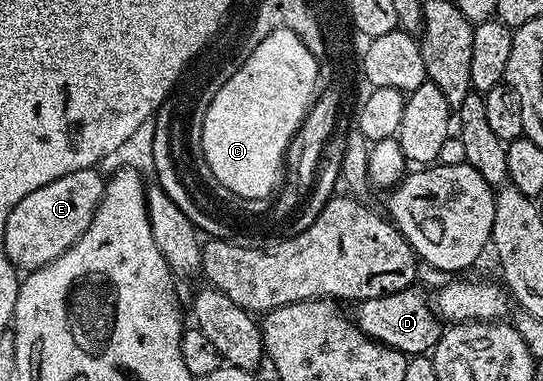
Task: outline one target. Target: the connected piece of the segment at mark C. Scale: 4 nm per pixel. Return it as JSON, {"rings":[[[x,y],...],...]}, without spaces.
{"rings":[[[274,31],[254,48],[246,62],[218,89],[202,124],[201,147],[206,164],[218,181],[228,182],[238,194],[268,194],[268,186],[276,182],[276,166],[280,166],[284,142],[296,137],[300,123],[317,97],[320,67],[321,63],[292,31]]]}

